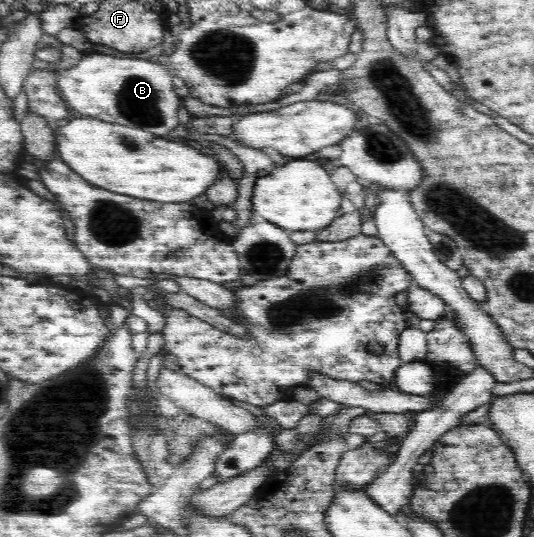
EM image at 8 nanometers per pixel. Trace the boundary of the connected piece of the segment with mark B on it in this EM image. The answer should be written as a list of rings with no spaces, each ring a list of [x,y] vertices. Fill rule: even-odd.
[[[98,52],[83,54],[69,69],[58,73],[59,95],[70,111],[129,127],[140,127],[148,133],[166,137],[180,125],[178,109],[182,99],[174,92],[173,76],[159,62],[139,58],[116,58]]]

